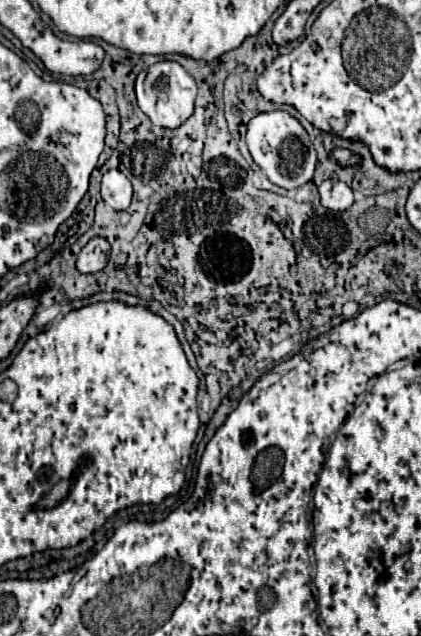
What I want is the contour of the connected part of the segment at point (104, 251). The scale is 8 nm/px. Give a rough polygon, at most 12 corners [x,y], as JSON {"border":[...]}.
{"border":[[93,238],[77,256],[81,274],[101,272],[109,242]]}

